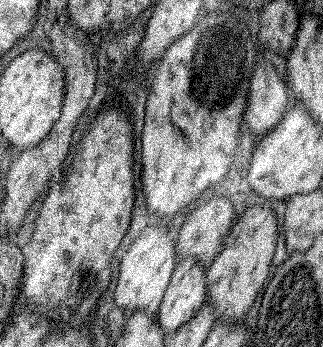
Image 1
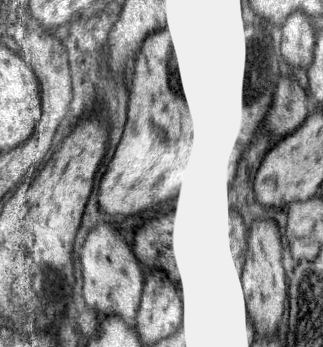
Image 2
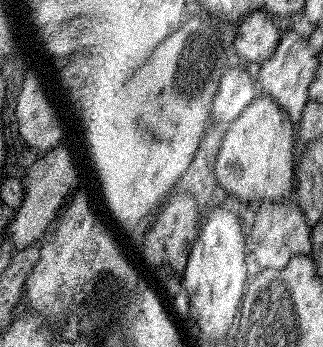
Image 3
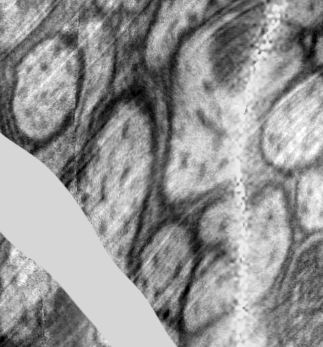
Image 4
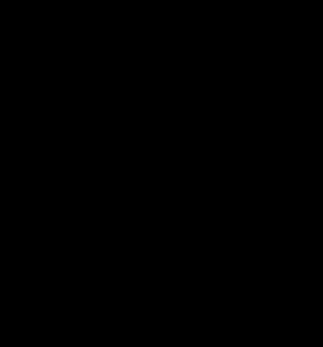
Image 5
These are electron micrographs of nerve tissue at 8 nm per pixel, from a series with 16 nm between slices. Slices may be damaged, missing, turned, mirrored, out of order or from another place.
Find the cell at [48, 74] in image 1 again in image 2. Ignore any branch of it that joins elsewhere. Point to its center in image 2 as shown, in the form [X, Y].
[7, 90]

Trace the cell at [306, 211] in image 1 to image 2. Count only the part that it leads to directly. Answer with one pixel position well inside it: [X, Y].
[312, 223]

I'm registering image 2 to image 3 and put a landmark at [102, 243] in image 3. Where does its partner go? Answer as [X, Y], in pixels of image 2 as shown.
[37, 232]

